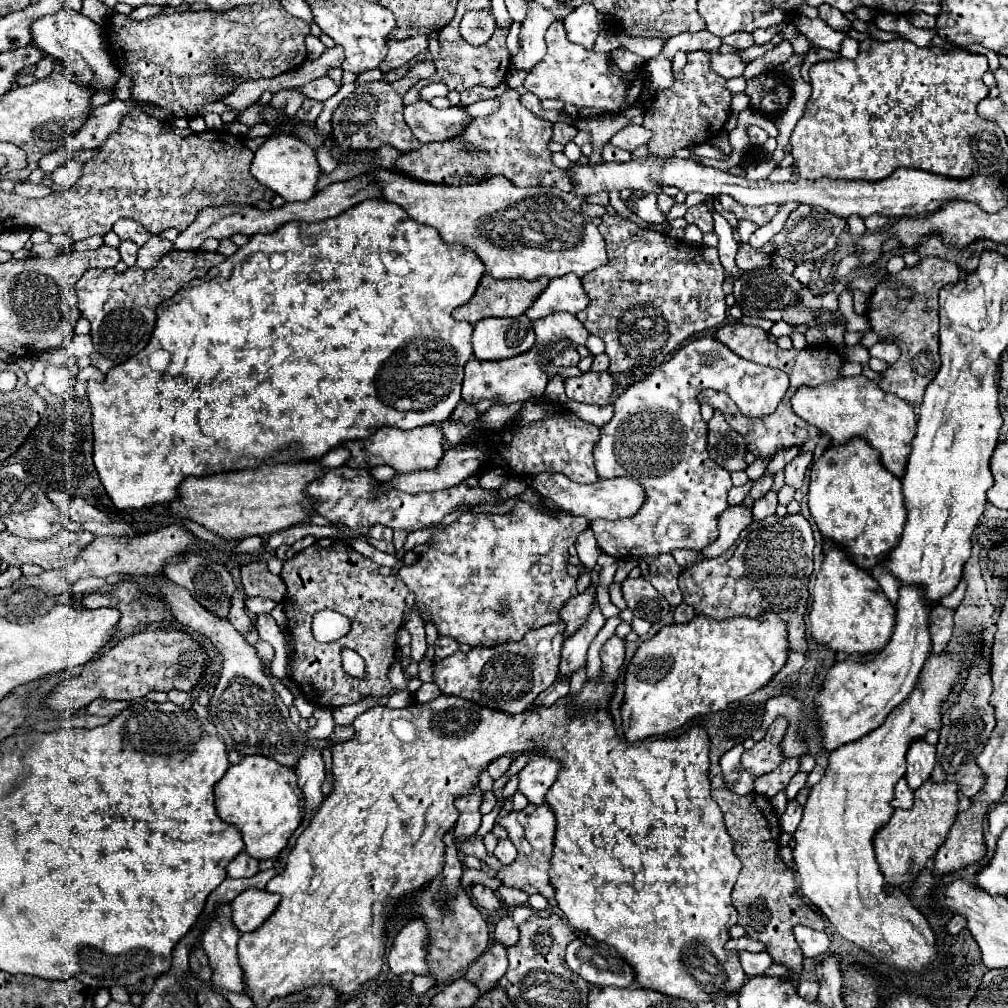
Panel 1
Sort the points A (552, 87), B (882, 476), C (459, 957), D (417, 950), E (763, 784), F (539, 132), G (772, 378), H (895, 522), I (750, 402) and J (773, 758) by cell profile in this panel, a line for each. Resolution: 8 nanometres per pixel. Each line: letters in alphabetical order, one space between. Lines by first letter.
A
B H
C
D
E
F
G I
J

